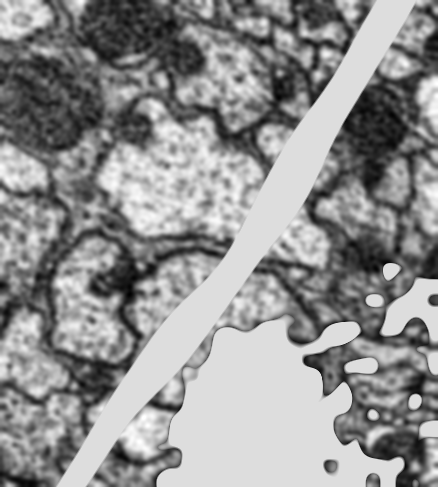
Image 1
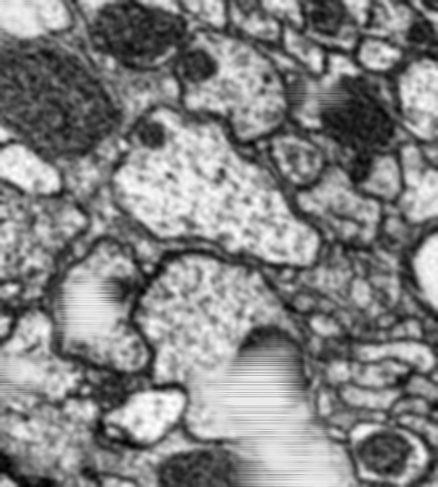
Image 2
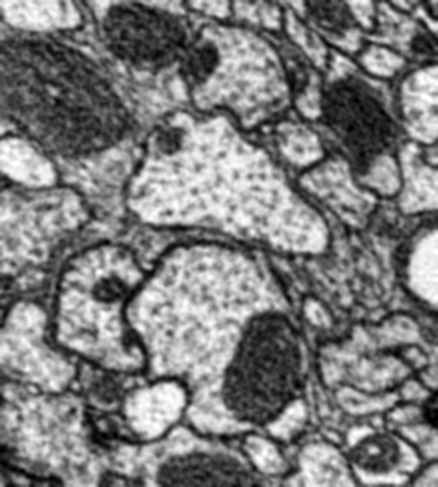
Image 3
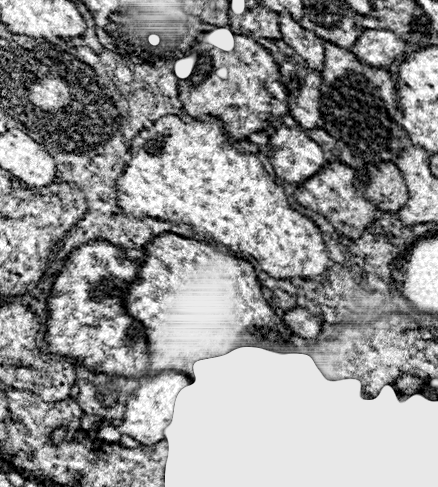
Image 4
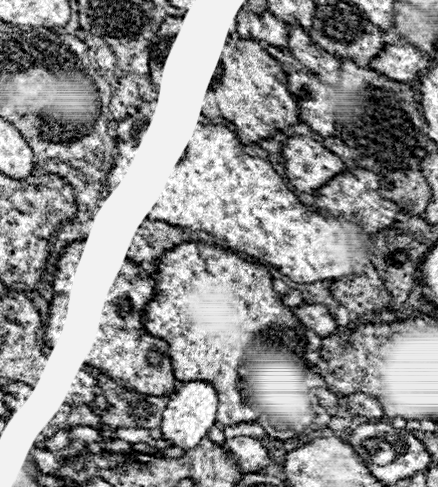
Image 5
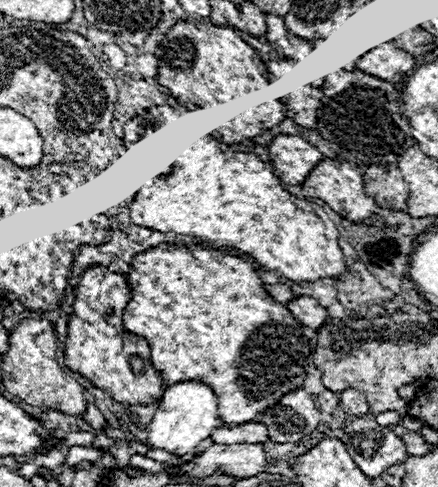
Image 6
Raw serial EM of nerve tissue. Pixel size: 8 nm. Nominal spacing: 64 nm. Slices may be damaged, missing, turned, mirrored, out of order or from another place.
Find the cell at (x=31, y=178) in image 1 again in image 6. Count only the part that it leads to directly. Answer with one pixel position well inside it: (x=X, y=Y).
(x=14, y=137)

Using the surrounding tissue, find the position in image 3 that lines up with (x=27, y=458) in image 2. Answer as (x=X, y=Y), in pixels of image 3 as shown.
(x=20, y=450)

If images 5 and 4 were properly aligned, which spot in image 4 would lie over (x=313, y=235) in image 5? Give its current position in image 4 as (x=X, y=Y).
(x=293, y=230)

